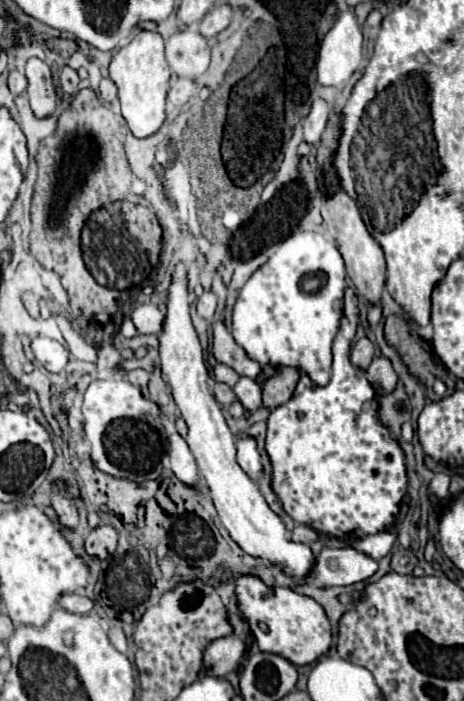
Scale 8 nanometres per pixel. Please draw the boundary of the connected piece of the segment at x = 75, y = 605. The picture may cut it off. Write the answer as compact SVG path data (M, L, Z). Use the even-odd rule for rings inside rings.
M62 593L58 597L58 605L72 611L72 613L88 613L92 609L92 599L82 593Z

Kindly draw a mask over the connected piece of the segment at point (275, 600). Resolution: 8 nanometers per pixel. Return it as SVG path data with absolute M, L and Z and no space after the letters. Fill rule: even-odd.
M242 575L236 579L236 597L244 619L250 623L252 633L258 641L260 651L276 653L286 657L292 665L308 665L318 657L326 655L332 647L332 629L330 621L320 603L314 599L292 591L290 587L266 587L258 577ZM268 625L270 633L264 633L260 627Z

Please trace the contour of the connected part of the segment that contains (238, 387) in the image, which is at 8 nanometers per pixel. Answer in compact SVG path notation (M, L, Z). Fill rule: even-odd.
M240 377L240 381L234 385L234 395L250 413L262 405L262 389L250 377Z

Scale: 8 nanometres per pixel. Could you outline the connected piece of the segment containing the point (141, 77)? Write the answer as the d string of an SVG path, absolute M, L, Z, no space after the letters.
M156 31L138 33L126 47L114 53L110 61L110 79L118 87L118 99L122 105L122 117L136 137L148 137L156 133L164 123L166 93L170 81L170 67L164 59L164 39Z

